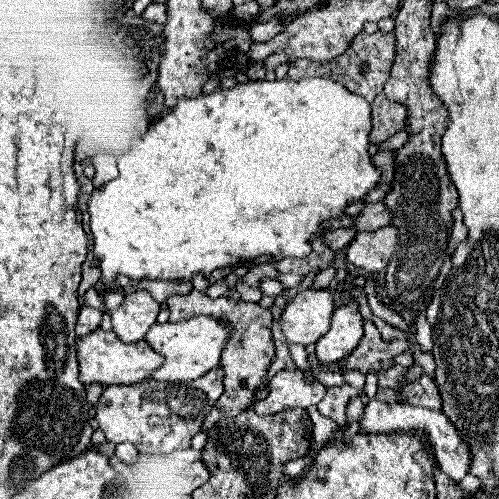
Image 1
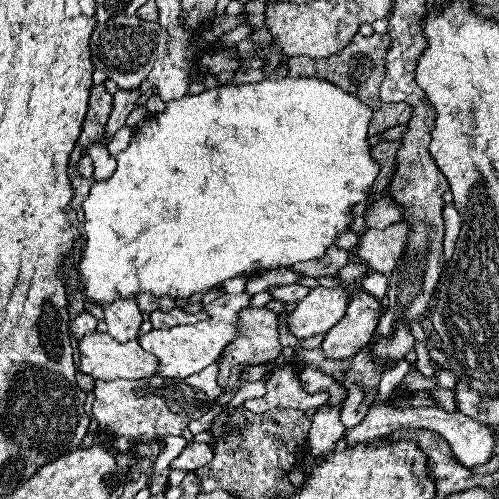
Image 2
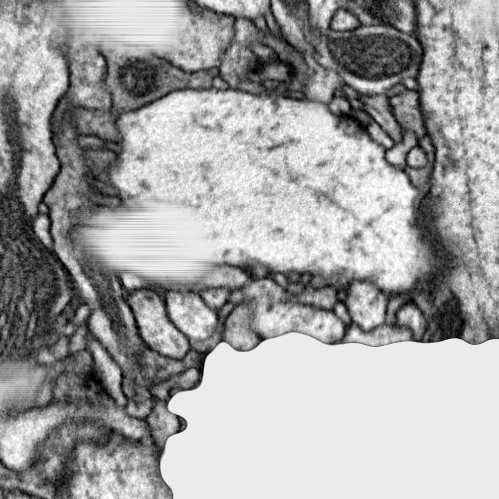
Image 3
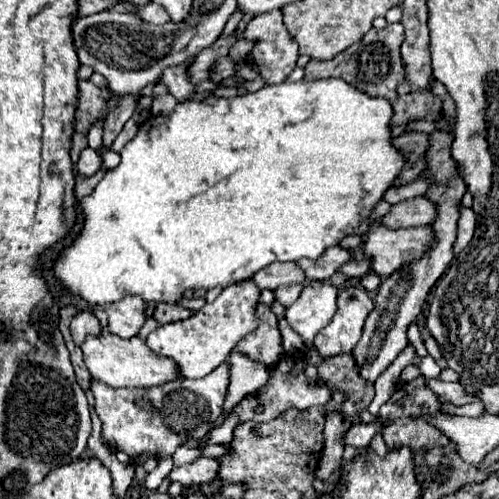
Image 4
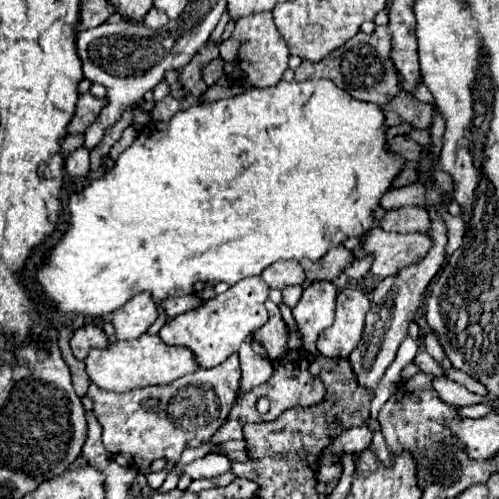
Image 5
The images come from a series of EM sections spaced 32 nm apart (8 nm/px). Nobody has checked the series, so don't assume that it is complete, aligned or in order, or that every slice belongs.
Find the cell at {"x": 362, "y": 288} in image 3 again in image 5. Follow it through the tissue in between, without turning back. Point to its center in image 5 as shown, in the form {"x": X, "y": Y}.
{"x": 135, "y": 320}

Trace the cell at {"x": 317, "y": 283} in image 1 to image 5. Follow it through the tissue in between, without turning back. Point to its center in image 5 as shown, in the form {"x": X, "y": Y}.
{"x": 358, "y": 269}

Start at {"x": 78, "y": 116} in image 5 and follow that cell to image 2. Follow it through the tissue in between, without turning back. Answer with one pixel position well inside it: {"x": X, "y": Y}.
{"x": 101, "y": 105}

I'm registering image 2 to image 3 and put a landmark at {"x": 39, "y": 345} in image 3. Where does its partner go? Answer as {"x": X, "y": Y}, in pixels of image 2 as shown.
{"x": 461, "y": 371}

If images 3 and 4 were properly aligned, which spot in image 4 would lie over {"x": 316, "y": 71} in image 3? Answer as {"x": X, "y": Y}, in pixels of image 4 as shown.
{"x": 184, "y": 69}

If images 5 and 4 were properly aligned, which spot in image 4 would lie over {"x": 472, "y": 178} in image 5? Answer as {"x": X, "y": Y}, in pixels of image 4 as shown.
{"x": 488, "y": 165}

